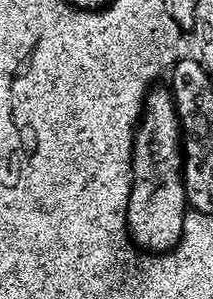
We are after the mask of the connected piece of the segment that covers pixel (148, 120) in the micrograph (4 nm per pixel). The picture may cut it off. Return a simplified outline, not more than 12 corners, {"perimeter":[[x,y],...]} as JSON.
{"perimeter":[[173,108],[140,114],[127,230],[169,251],[189,209]]}

